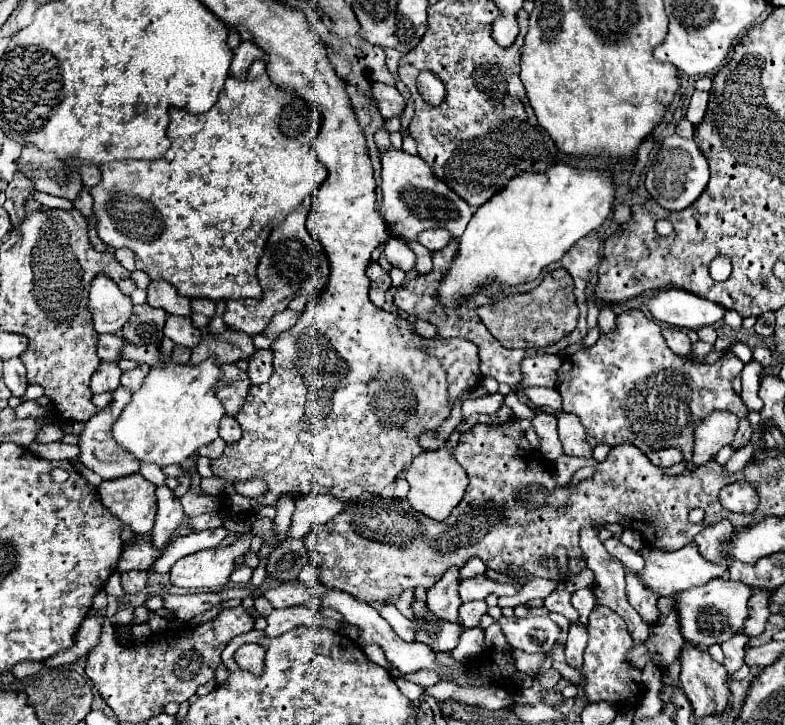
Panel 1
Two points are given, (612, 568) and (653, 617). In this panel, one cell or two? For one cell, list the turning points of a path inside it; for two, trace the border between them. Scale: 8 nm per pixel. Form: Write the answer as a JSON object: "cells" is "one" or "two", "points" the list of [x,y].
{"cells":"two","points":[[627,571],[627,600],[629,601],[629,604],[631,604],[631,606],[633,606],[633,608],[639,613],[639,616],[649,626]]}

